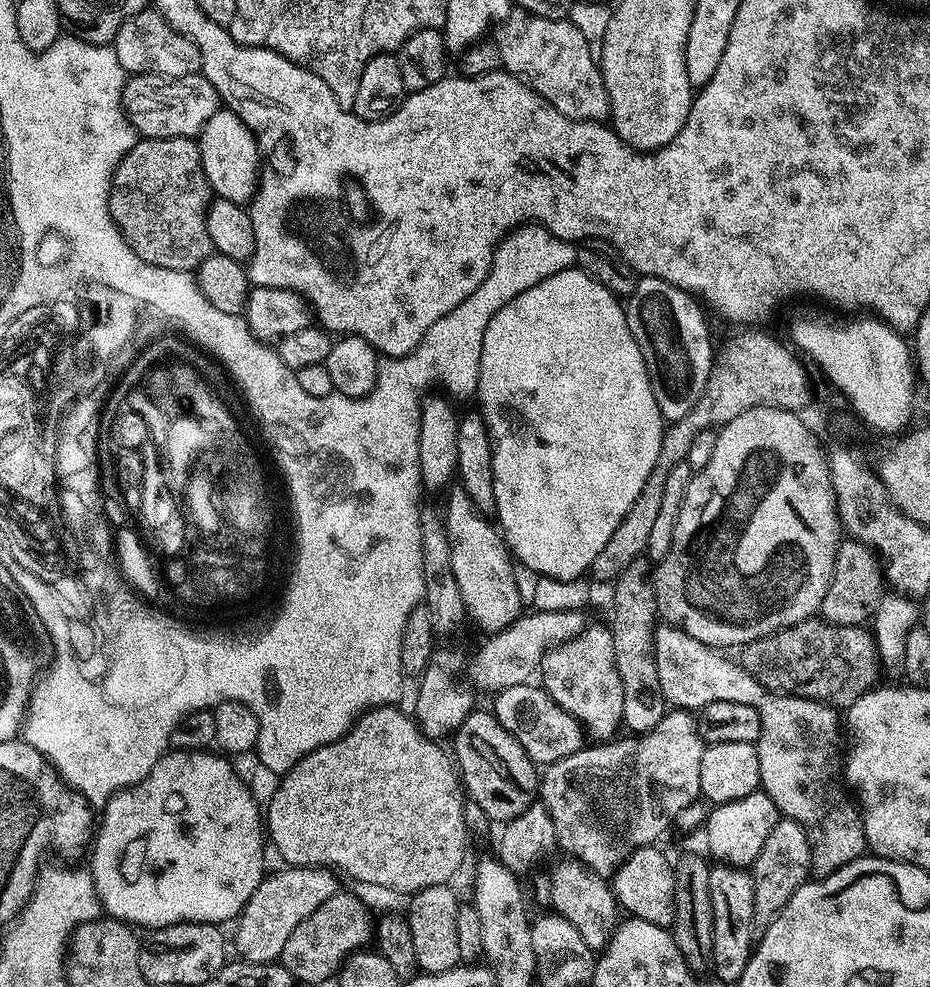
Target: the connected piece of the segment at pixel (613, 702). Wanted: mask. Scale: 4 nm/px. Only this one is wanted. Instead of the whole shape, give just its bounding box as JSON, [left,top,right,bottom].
[538,623,622,741]

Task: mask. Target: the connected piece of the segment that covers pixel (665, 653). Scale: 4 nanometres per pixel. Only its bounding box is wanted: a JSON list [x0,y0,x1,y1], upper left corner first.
[652,623,865,877]

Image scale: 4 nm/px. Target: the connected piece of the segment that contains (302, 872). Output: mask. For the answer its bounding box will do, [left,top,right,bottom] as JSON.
[235,867,338,964]

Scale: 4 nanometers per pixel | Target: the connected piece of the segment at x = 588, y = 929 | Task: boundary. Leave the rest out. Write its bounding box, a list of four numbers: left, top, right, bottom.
[548,858,618,950]

